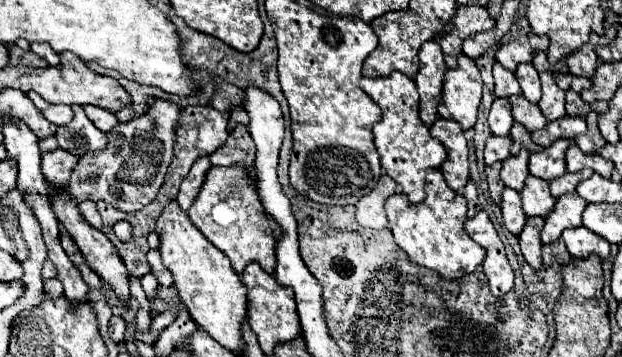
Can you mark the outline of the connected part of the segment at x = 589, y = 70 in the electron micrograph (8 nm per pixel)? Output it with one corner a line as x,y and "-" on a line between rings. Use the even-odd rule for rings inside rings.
592,36
588,44
584,44
584,48
580,52
574,52
566,64
570,68
570,74
574,76
584,76
584,78
592,78
596,68
598,68
598,56
594,52
594,44
600,44
602,38
600,36
-
592,42
592,44
590,44

